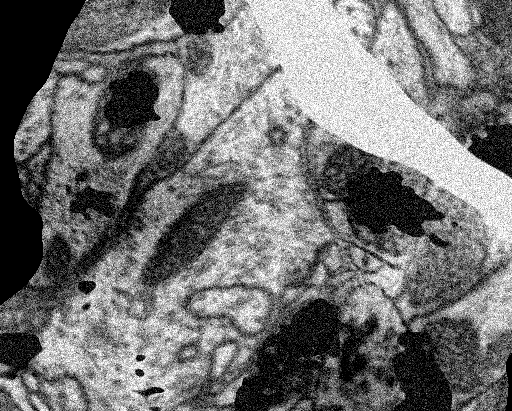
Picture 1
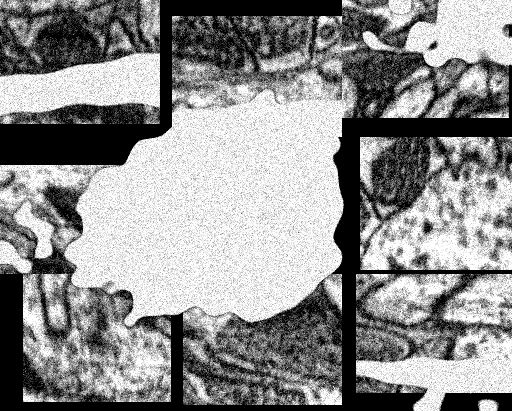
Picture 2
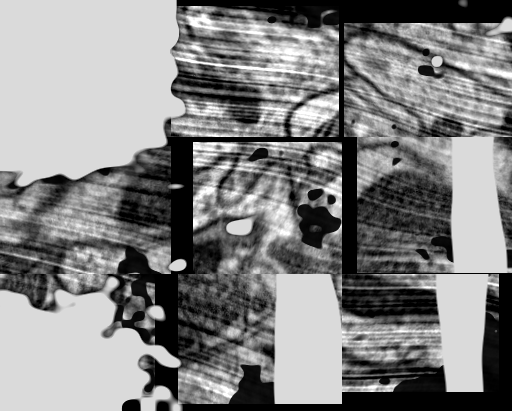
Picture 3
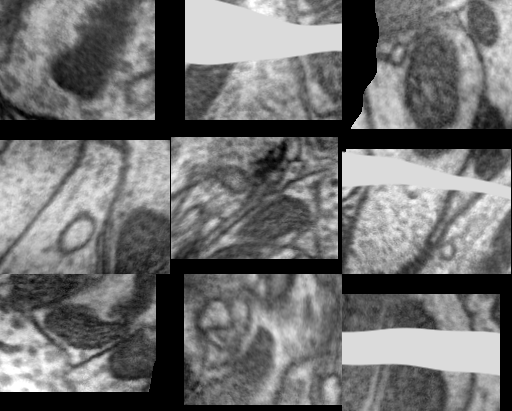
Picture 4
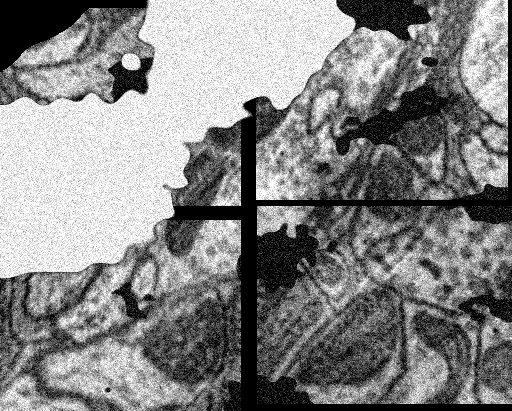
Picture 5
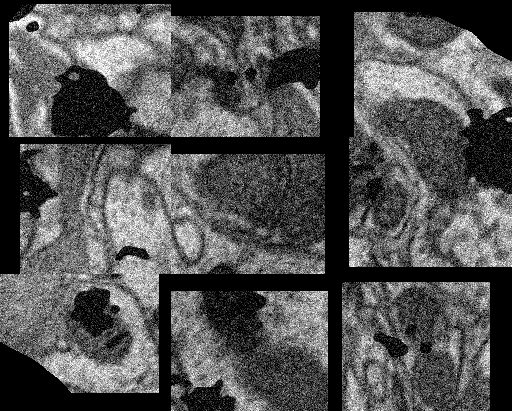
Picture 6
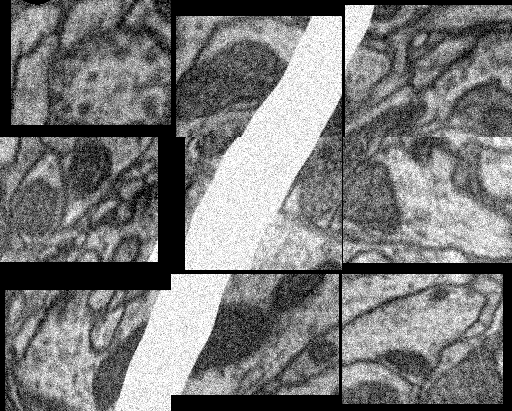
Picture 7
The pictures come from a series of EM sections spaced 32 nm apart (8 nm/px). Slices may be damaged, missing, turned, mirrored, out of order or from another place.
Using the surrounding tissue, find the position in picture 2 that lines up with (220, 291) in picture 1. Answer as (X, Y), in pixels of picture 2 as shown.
(44, 305)

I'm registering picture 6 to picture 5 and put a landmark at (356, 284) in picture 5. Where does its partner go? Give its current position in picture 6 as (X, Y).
(418, 193)

